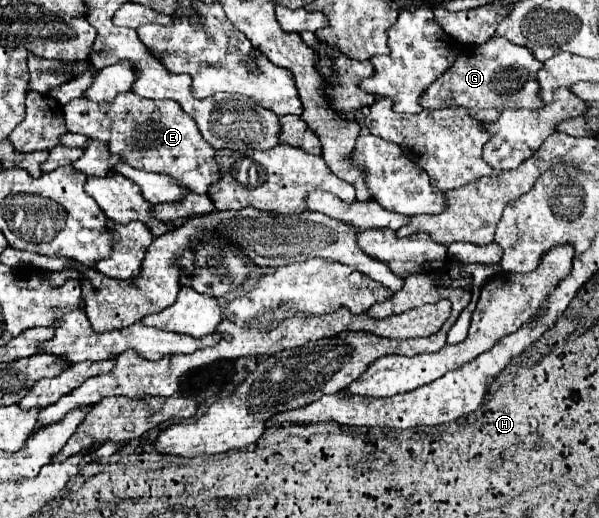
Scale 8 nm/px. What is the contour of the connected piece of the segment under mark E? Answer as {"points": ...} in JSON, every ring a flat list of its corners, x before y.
{"points":[[134,92,116,94,110,102,92,102,86,98,70,100,64,108,68,132,78,132,108,144,108,150,122,162,156,174,166,174,178,186,206,194,208,186,220,180,220,168,214,160,216,150,206,144,196,122,174,100,148,100]]}

